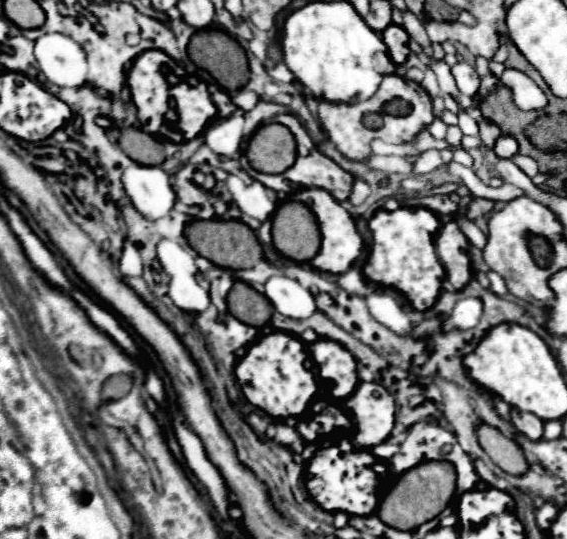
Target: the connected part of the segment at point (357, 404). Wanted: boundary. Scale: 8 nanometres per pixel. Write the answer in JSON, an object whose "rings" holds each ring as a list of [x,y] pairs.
{"rings":[[[358,383],[346,399],[346,407],[356,419],[354,443],[358,447],[368,449],[388,439],[396,415],[396,403],[388,389],[380,383]]]}

